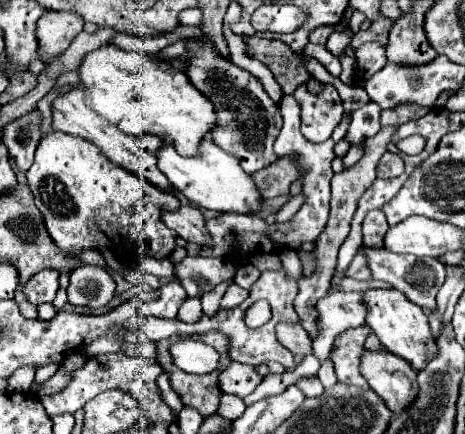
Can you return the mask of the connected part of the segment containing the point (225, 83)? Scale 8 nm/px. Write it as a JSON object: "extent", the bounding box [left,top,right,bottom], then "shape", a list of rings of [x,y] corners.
{"extent":[186,40,282,174],"shape":[[[198,40],[188,42],[188,52],[192,54],[190,72],[186,72],[190,82],[194,82],[194,86],[204,96],[214,100],[216,106],[218,128],[212,132],[214,144],[234,154],[248,174],[274,164],[278,156],[274,154],[272,146],[282,128],[278,104],[274,104],[270,96],[266,96],[262,84],[258,84],[258,80],[254,80],[250,72],[242,72],[242,68],[238,68],[230,60],[218,60],[218,56],[210,52],[210,48],[198,48]]]}

